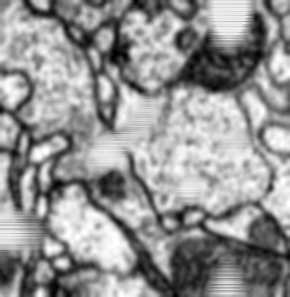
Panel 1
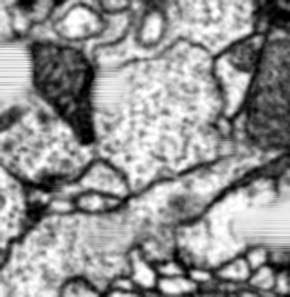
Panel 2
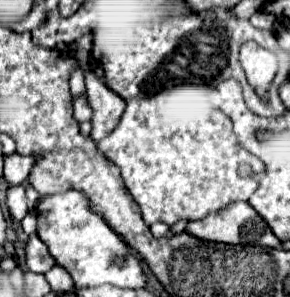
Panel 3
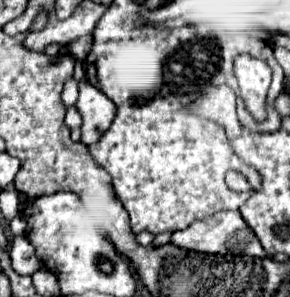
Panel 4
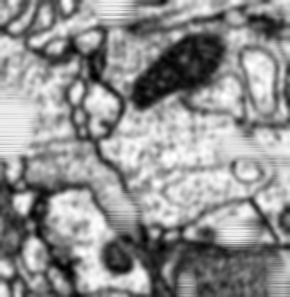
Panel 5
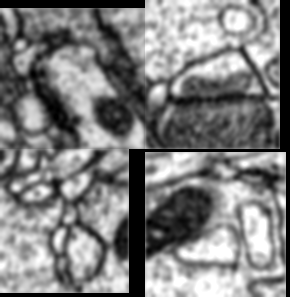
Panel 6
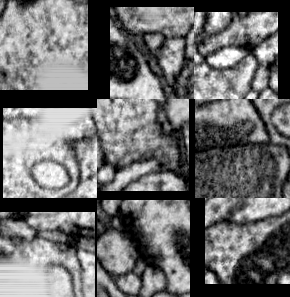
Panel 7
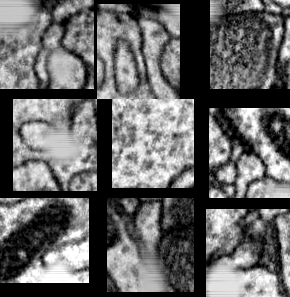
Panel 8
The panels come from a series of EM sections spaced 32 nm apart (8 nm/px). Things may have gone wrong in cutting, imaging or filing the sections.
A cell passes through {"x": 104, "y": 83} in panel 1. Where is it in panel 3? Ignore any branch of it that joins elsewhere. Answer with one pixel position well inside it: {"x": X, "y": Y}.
{"x": 82, "y": 112}

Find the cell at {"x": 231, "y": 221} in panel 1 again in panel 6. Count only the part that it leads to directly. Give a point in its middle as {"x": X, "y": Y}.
{"x": 228, "y": 74}

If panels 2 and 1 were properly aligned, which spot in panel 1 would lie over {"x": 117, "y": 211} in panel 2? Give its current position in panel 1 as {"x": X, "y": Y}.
{"x": 98, "y": 121}

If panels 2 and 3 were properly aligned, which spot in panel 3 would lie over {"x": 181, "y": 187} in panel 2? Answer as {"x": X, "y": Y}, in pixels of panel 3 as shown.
{"x": 113, "y": 190}

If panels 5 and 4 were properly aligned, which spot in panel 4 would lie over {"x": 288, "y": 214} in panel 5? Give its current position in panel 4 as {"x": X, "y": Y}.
{"x": 276, "y": 225}

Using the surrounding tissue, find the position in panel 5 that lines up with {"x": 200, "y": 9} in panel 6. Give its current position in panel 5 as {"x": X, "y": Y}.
{"x": 211, "y": 158}

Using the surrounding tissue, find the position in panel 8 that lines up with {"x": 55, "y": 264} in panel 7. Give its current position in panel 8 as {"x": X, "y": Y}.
{"x": 118, "y": 34}

